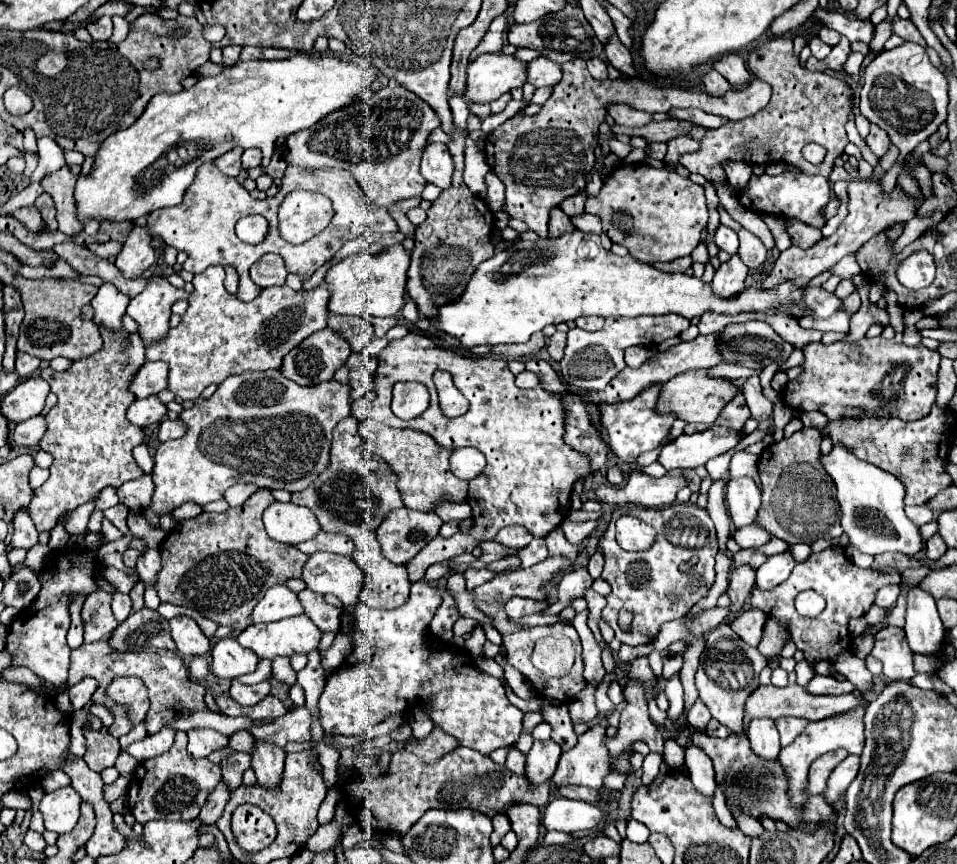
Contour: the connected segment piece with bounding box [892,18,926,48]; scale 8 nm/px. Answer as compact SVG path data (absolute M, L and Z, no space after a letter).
M894 18L894 22L892 22L892 30L894 30L894 34L898 34L902 40L906 40L906 42L916 42L916 44L920 44L922 48L926 48L924 38L920 36L918 28L916 28L910 20Z

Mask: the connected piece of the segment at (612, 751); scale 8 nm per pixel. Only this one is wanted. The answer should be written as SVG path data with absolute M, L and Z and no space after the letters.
M628 682L624 688L624 696L626 696L626 706L620 712L618 734L614 738L606 738L606 748L610 758L616 758L620 750L626 750L626 746L634 744L636 740L646 742L652 752L658 752L664 758L666 736L648 716L644 688L636 682Z

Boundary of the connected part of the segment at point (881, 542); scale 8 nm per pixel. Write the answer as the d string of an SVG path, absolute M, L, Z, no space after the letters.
M840 444L820 460L824 470L836 482L838 502L842 508L842 528L850 536L850 544L866 554L902 552L906 556L916 556L922 550L924 540L920 536L920 528L904 514L904 486L896 482L892 474L858 460Z

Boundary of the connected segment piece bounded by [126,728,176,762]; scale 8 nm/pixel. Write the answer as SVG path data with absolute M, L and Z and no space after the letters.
M162 728L160 732L152 734L152 736L146 736L142 742L134 742L126 748L126 752L130 756L134 756L138 762L144 762L148 758L154 758L154 756L160 756L164 754L166 750L170 750L172 742L174 742L174 730L168 730L168 728Z

